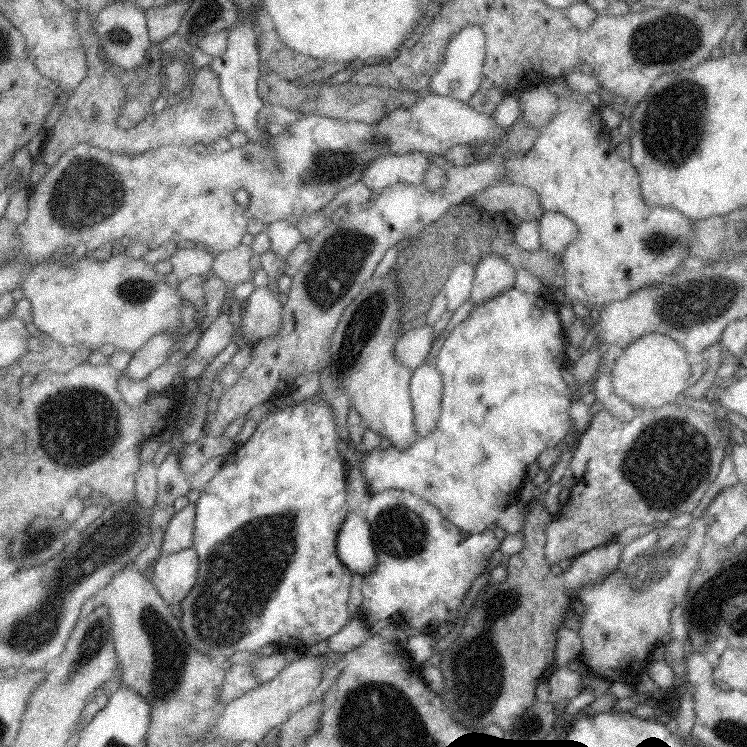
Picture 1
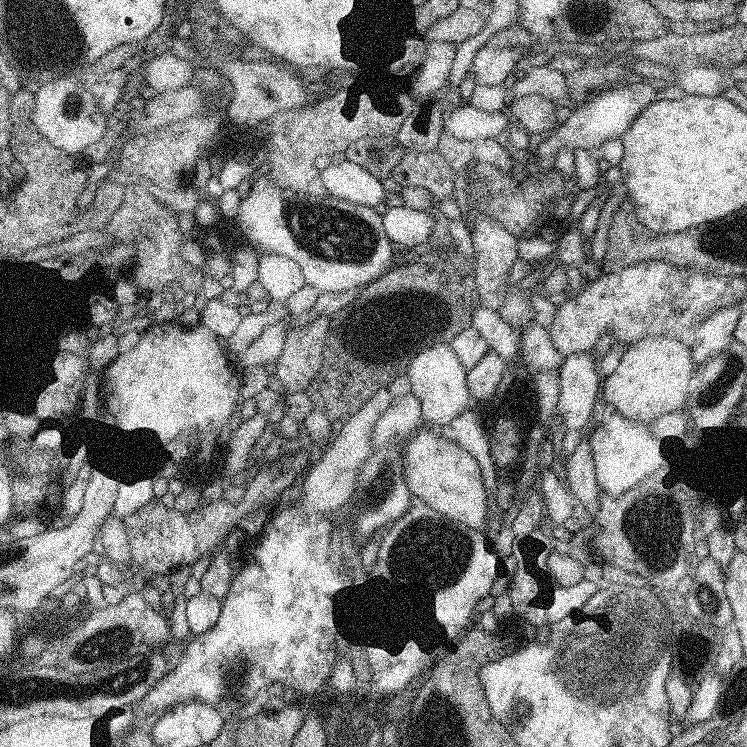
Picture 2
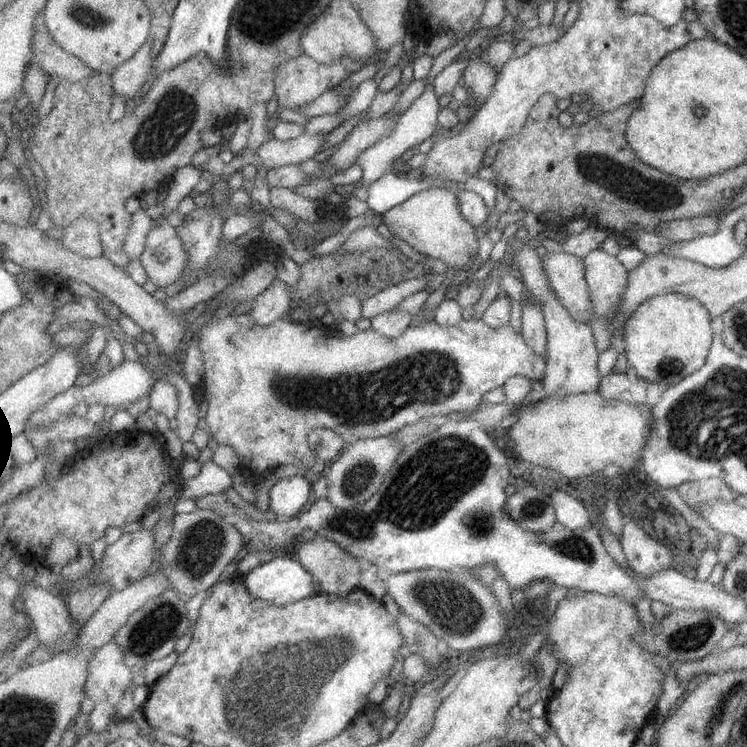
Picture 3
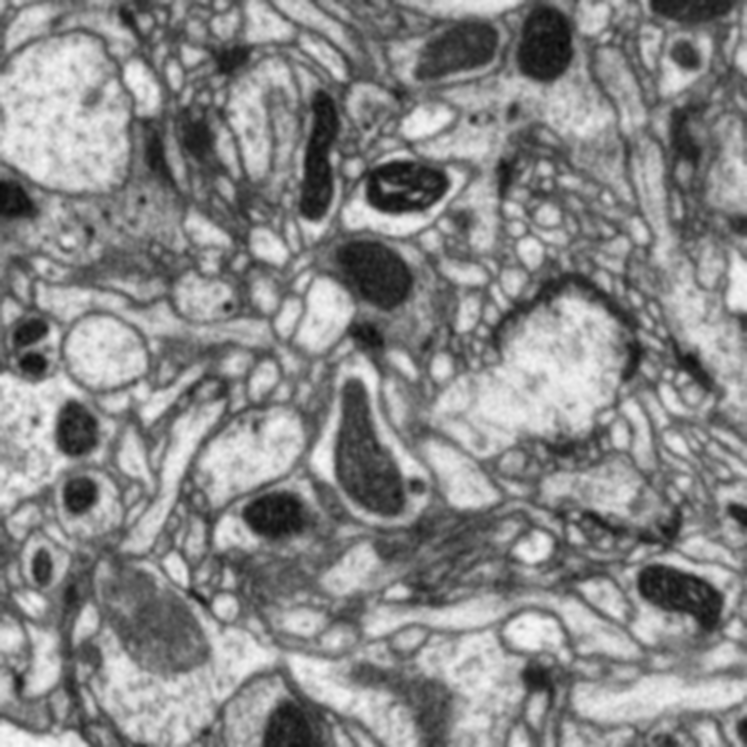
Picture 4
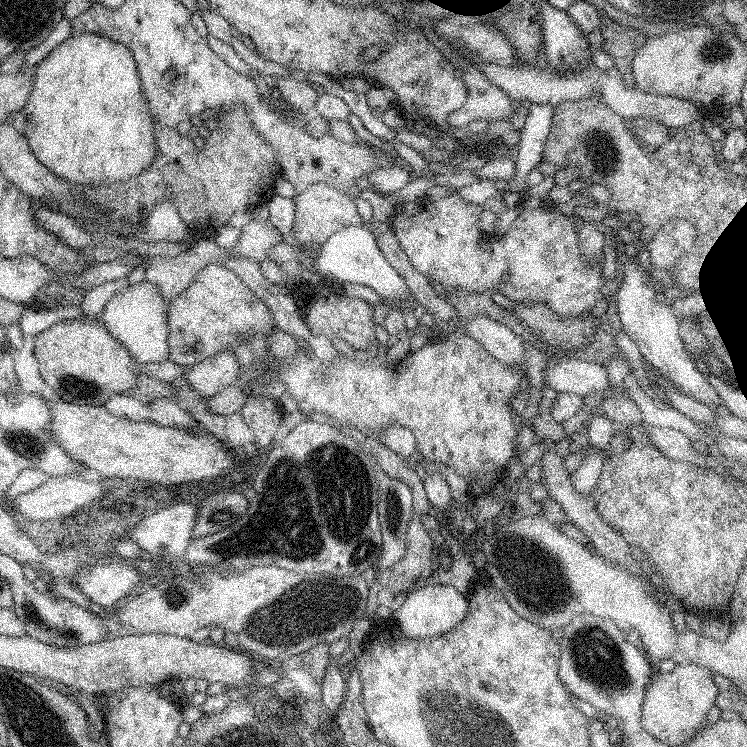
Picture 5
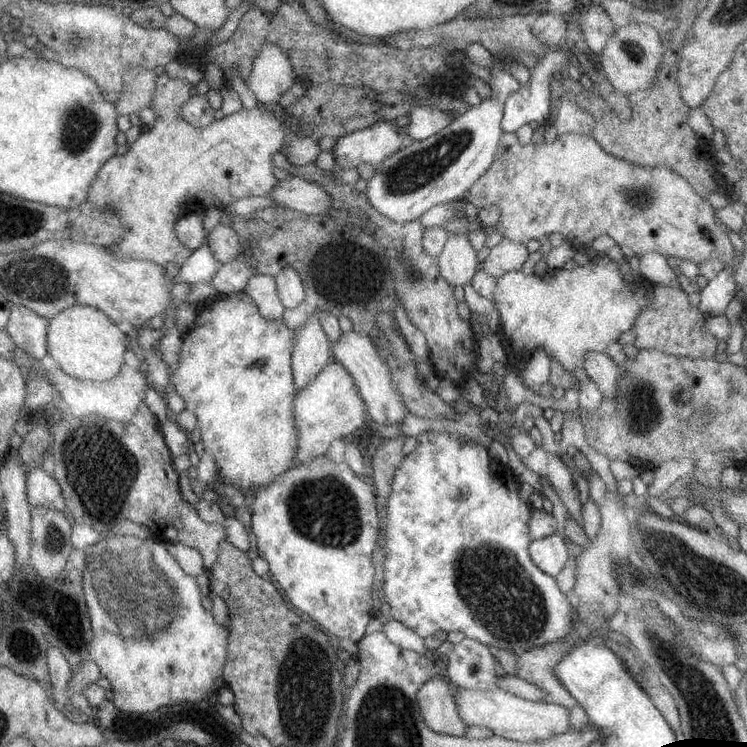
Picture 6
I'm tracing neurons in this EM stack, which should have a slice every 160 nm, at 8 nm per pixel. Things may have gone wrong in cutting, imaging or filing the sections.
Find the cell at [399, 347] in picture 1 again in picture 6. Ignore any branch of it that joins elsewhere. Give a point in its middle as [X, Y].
[355, 353]

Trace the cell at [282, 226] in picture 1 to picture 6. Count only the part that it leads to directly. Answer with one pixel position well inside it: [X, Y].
[456, 262]

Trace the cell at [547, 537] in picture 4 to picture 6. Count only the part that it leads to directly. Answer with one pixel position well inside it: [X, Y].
[548, 553]

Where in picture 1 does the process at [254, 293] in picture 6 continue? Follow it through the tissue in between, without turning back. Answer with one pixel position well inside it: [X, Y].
[492, 275]

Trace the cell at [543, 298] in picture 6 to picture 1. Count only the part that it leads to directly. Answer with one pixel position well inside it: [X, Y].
[115, 301]

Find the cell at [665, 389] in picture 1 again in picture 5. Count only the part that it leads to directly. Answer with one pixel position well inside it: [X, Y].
[84, 365]

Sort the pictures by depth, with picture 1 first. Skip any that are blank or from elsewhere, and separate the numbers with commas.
1, 6, 2, 4, 3, 5

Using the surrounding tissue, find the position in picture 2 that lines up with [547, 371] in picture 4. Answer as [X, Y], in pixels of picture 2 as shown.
[201, 417]

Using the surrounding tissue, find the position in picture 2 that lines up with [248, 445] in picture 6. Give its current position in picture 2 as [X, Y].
[494, 499]

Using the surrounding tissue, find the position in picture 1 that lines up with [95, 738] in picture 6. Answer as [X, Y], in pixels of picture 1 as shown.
[670, 708]

